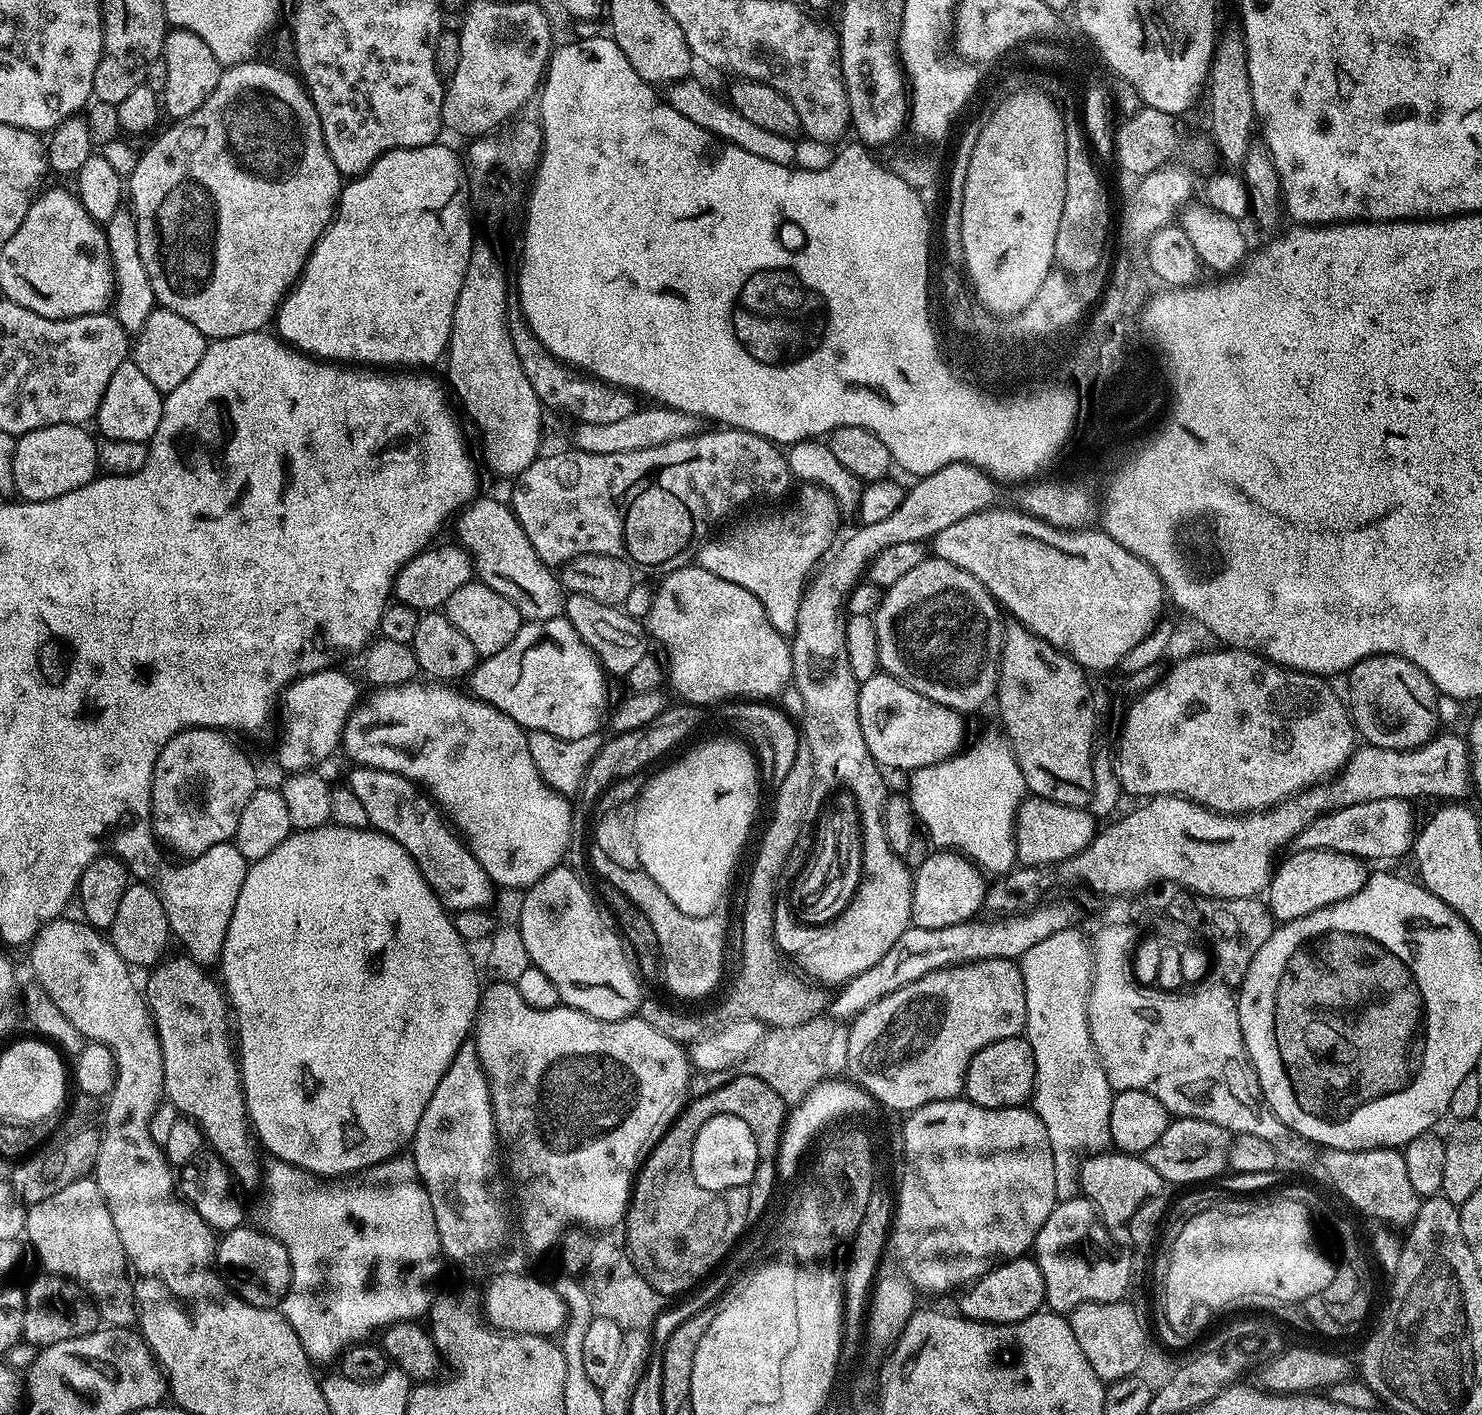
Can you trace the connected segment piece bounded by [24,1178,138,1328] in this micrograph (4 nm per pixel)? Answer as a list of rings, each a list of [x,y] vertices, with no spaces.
[[[85,1178],[70,1182],[66,1190],[58,1190],[58,1194],[50,1194],[50,1198],[42,1198],[42,1202],[31,1205],[24,1217],[26,1240],[32,1243],[36,1256],[40,1259],[40,1268],[45,1272],[58,1274],[65,1281],[73,1280],[90,1297],[95,1311],[101,1316],[103,1323],[109,1328],[132,1328],[137,1323],[136,1295],[132,1289],[132,1278],[128,1270],[128,1259],[122,1250],[122,1238],[118,1238],[118,1229],[114,1226],[114,1218],[110,1218],[110,1210],[102,1198],[102,1190],[98,1190],[95,1179]]]

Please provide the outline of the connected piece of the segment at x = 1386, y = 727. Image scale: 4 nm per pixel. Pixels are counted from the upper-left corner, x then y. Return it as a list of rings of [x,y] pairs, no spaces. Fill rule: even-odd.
[[[1396,655],[1372,656],[1356,663],[1348,678],[1349,715],[1357,735],[1365,743],[1382,749],[1412,751],[1437,733],[1439,695],[1425,672],[1409,660]]]

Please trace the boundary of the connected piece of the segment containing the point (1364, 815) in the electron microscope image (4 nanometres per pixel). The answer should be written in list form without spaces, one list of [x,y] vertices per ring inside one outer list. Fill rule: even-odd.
[[[1378,798],[1374,802],[1358,802],[1354,806],[1326,812],[1310,826],[1306,826],[1292,840],[1291,847],[1298,852],[1306,850],[1334,850],[1357,856],[1359,860],[1396,860],[1413,851],[1418,820],[1413,801],[1402,798]]]

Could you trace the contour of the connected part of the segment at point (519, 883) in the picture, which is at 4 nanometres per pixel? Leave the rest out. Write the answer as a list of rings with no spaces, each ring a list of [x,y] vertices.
[[[444,682],[420,683],[399,684],[397,688],[376,688],[365,700],[363,697],[344,722],[342,752],[345,752],[353,760],[351,762],[353,765],[361,768],[376,768],[379,772],[398,774],[423,789],[443,809],[447,819],[466,837],[466,843],[471,848],[474,858],[480,863],[482,870],[486,870],[486,874],[492,879],[493,885],[500,887],[501,884],[504,888],[520,888],[519,890],[531,888],[550,870],[561,867],[562,861],[565,859],[570,834],[574,827],[572,808],[567,804],[569,801],[543,780],[542,774],[538,772],[538,768],[530,756],[530,749],[527,745],[528,732],[521,728],[518,722],[514,722],[514,718],[502,714],[502,710],[490,706],[478,696],[473,696],[467,691],[464,691],[465,693],[459,692],[456,689],[459,687],[449,686]]]

